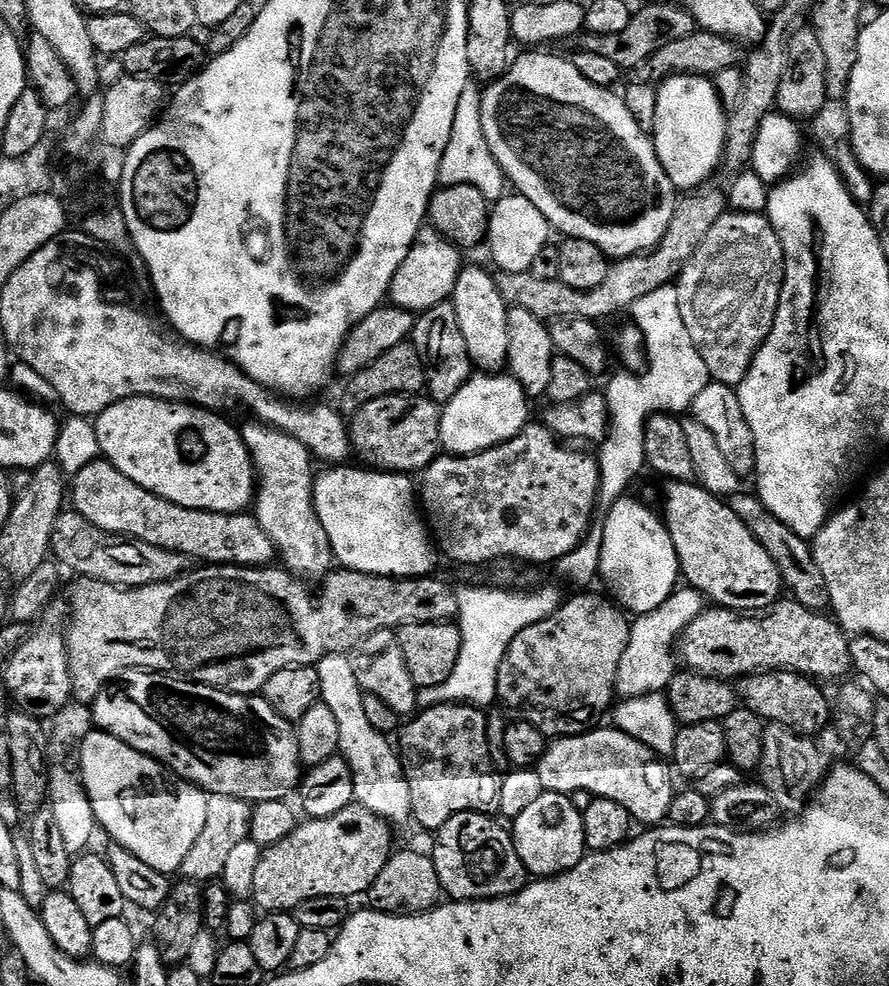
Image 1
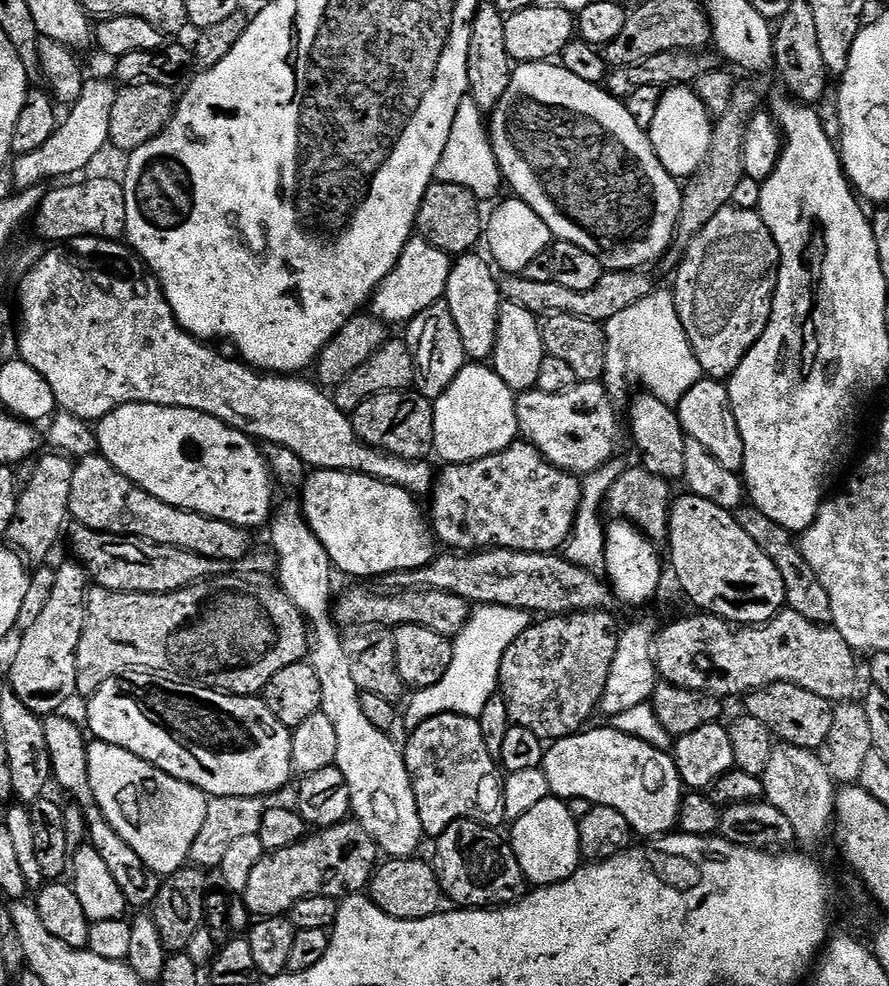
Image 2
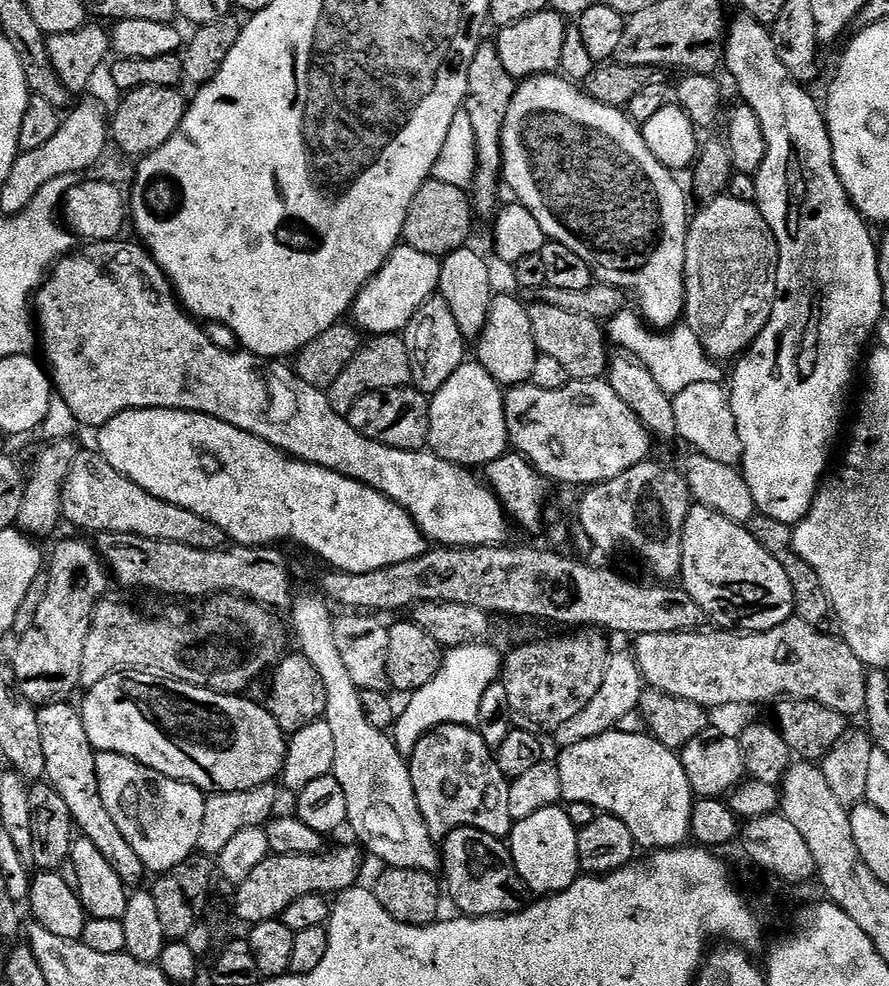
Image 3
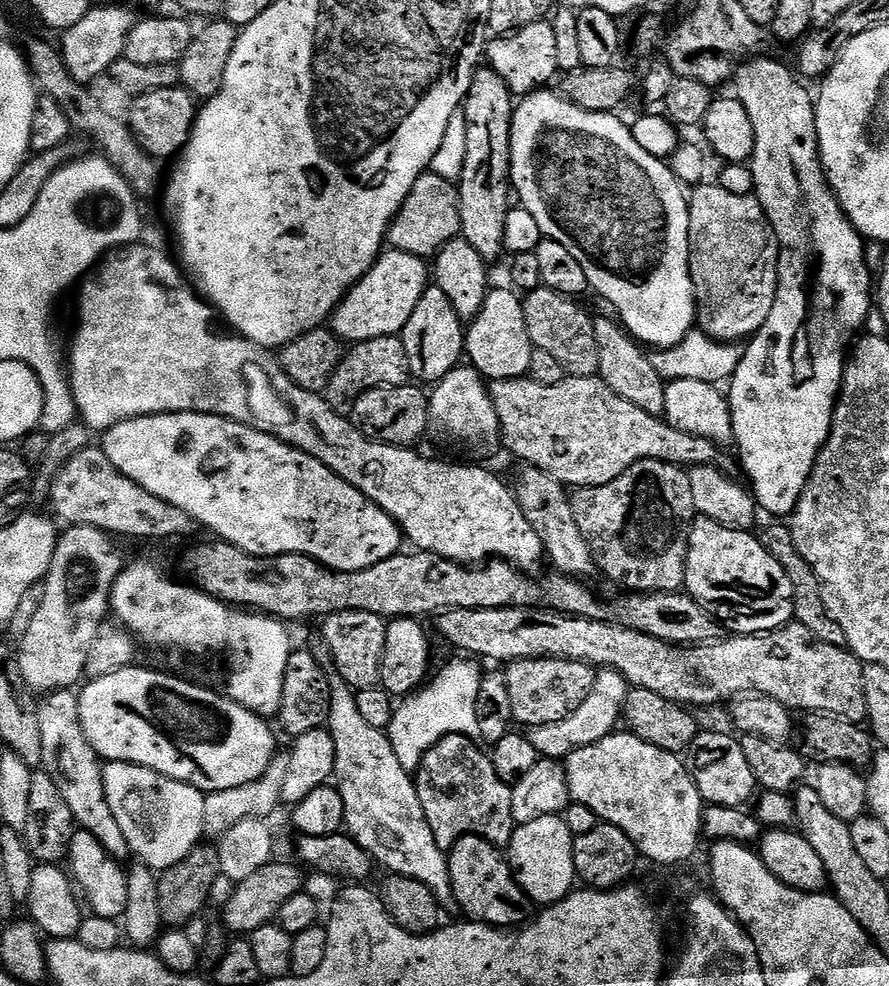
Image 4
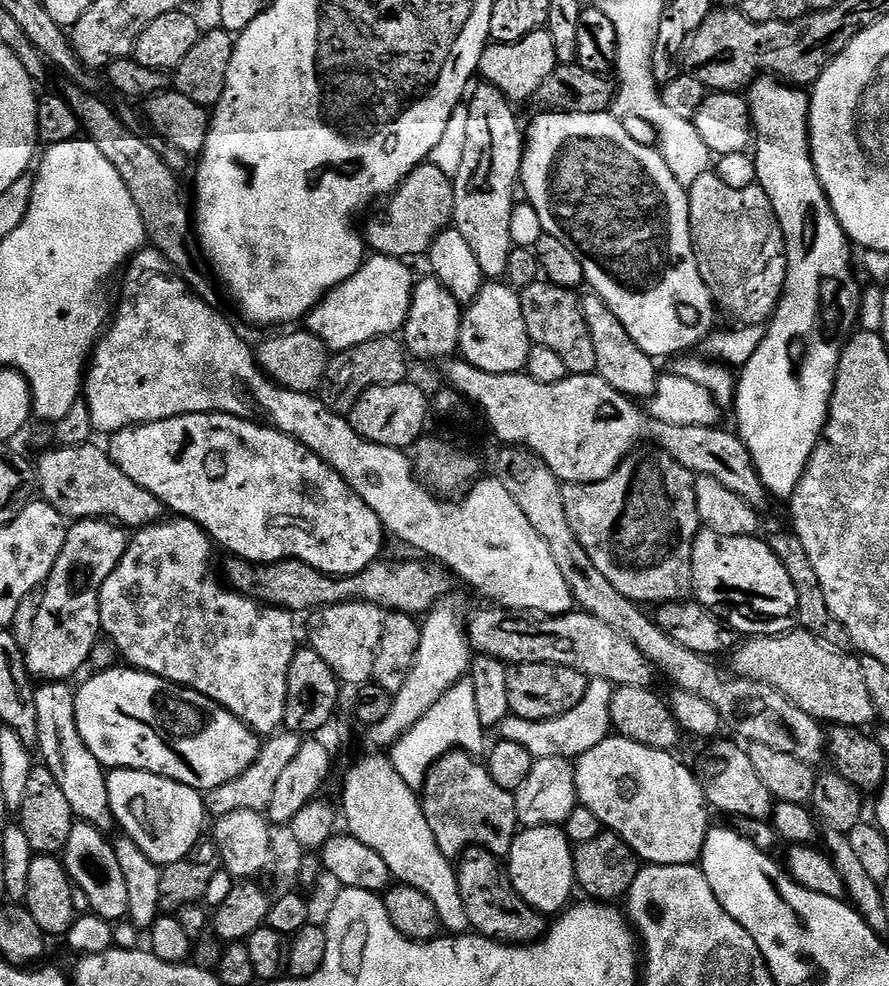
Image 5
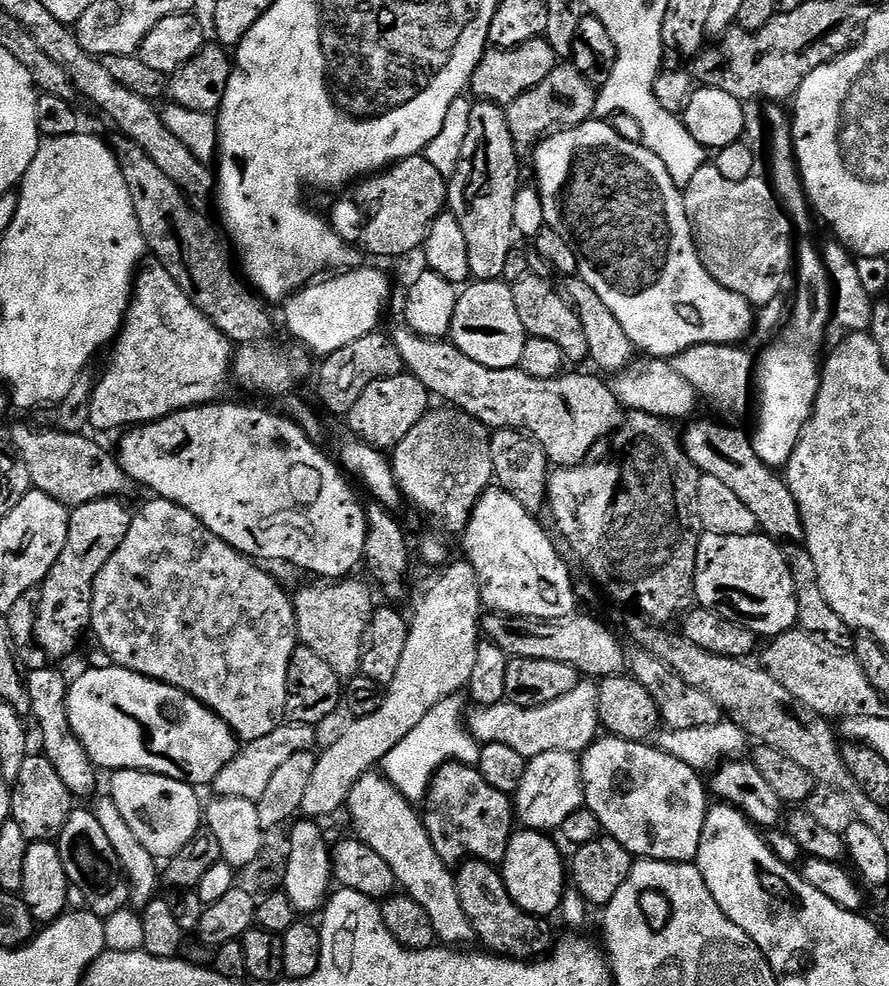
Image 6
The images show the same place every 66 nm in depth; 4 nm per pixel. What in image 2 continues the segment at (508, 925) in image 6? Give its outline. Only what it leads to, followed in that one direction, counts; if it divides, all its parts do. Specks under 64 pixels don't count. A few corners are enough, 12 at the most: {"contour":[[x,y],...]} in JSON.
{"contour":[[495,827],[435,837],[440,891],[457,909],[516,904],[530,885]]}

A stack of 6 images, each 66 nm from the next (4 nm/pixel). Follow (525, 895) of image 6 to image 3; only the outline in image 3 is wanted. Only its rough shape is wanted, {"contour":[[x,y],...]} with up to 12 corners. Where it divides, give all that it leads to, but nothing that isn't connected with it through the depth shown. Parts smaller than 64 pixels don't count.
{"contour":[[560,806],[512,825],[506,843],[529,893],[581,875],[578,828]]}

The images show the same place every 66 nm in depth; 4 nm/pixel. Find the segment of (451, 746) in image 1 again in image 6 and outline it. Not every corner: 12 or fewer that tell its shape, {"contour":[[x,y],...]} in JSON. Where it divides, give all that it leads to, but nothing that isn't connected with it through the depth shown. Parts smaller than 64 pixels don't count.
{"contour":[[475,767],[432,777],[422,819],[438,858],[500,866],[514,804]]}

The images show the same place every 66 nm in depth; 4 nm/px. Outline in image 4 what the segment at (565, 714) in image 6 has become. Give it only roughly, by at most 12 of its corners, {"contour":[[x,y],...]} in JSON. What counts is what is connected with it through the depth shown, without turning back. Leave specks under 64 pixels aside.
{"contour":[[597,671],[586,702],[527,733],[541,757],[563,761],[621,723],[630,685]]}

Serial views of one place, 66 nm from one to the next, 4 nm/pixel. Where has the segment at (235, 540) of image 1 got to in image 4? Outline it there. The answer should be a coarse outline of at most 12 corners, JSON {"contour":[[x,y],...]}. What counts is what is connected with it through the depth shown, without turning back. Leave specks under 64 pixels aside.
{"contour":[[89,446],[56,473],[68,526],[170,540],[198,532]]}

